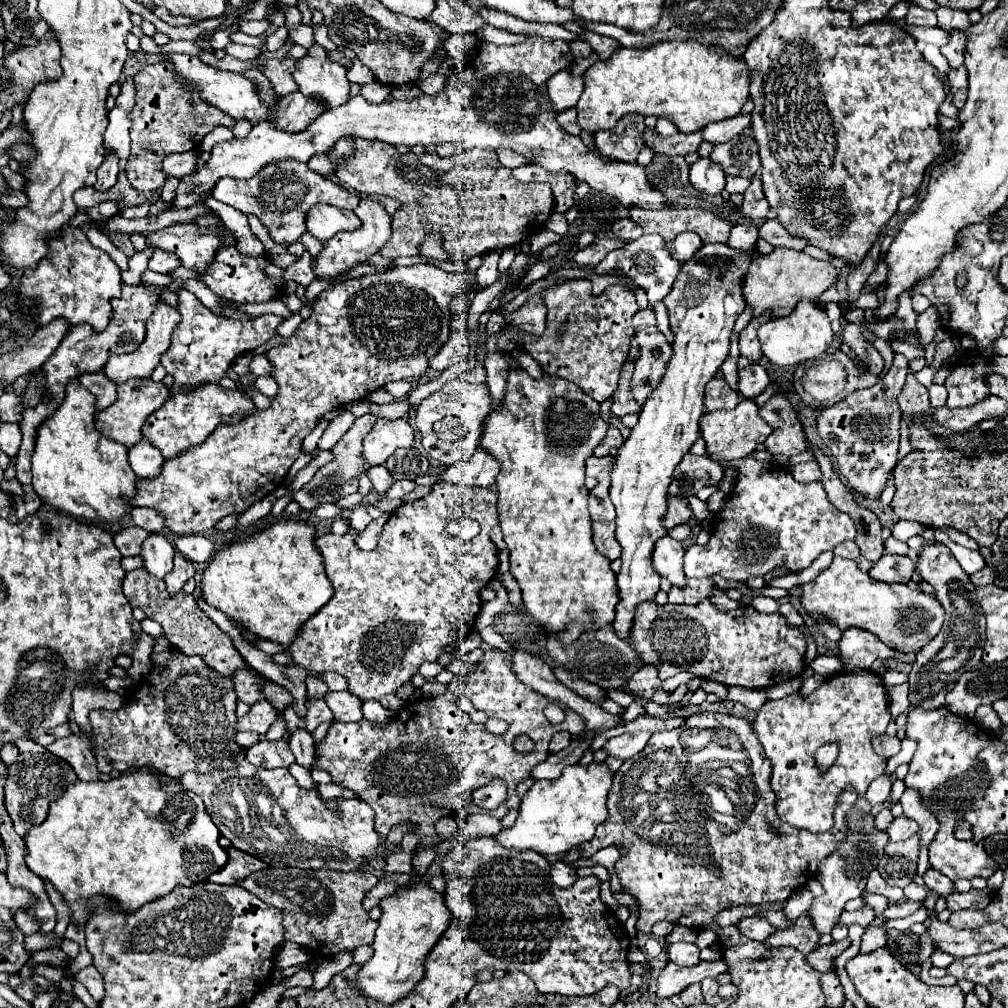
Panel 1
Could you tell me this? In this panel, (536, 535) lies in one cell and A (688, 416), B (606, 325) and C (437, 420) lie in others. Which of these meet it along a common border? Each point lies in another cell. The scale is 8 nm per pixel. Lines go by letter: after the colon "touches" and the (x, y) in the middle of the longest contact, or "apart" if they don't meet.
A: touches (618, 599)
B: touches (575, 384)
C: touches (483, 423)

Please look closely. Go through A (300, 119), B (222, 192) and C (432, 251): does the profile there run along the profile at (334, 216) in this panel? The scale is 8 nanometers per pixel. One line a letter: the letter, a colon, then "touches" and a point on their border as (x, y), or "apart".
A: apart
B: touches (324, 203)
C: apart

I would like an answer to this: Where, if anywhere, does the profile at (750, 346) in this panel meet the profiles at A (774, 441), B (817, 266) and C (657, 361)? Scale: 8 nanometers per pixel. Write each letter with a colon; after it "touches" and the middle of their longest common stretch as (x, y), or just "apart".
A: apart
B: touches (766, 311)
C: apart

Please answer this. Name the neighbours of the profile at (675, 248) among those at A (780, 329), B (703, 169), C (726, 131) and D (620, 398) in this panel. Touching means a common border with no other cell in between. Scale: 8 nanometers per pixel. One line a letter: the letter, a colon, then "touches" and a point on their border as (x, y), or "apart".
A: apart
B: apart
C: apart
D: apart

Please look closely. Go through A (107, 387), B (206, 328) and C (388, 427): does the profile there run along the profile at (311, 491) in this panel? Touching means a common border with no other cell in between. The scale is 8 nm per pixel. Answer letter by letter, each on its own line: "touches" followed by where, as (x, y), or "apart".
A: apart
B: apart
C: touches (362, 445)

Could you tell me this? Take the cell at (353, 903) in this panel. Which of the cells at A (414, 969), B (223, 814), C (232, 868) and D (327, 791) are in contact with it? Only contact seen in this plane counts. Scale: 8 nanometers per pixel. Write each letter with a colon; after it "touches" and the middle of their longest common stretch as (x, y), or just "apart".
A: touches (374, 932)
B: touches (313, 868)
C: touches (249, 874)
D: apart

